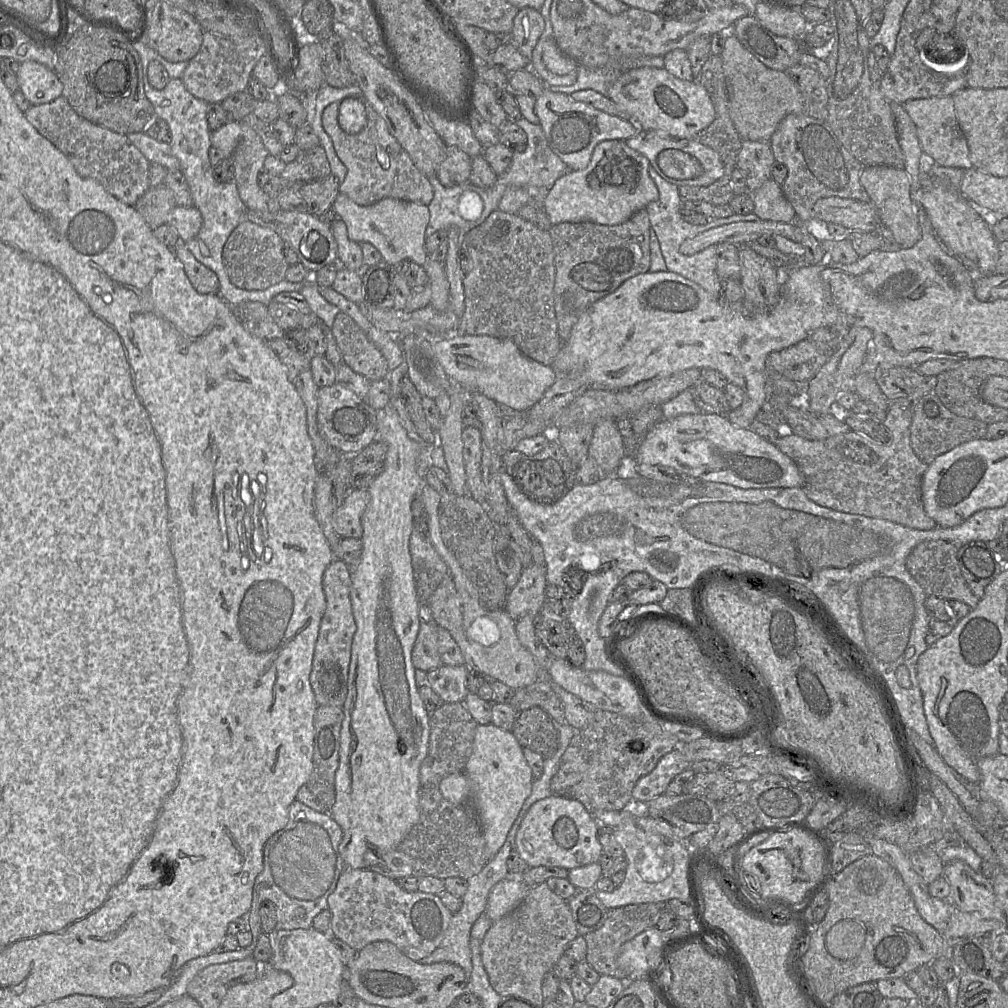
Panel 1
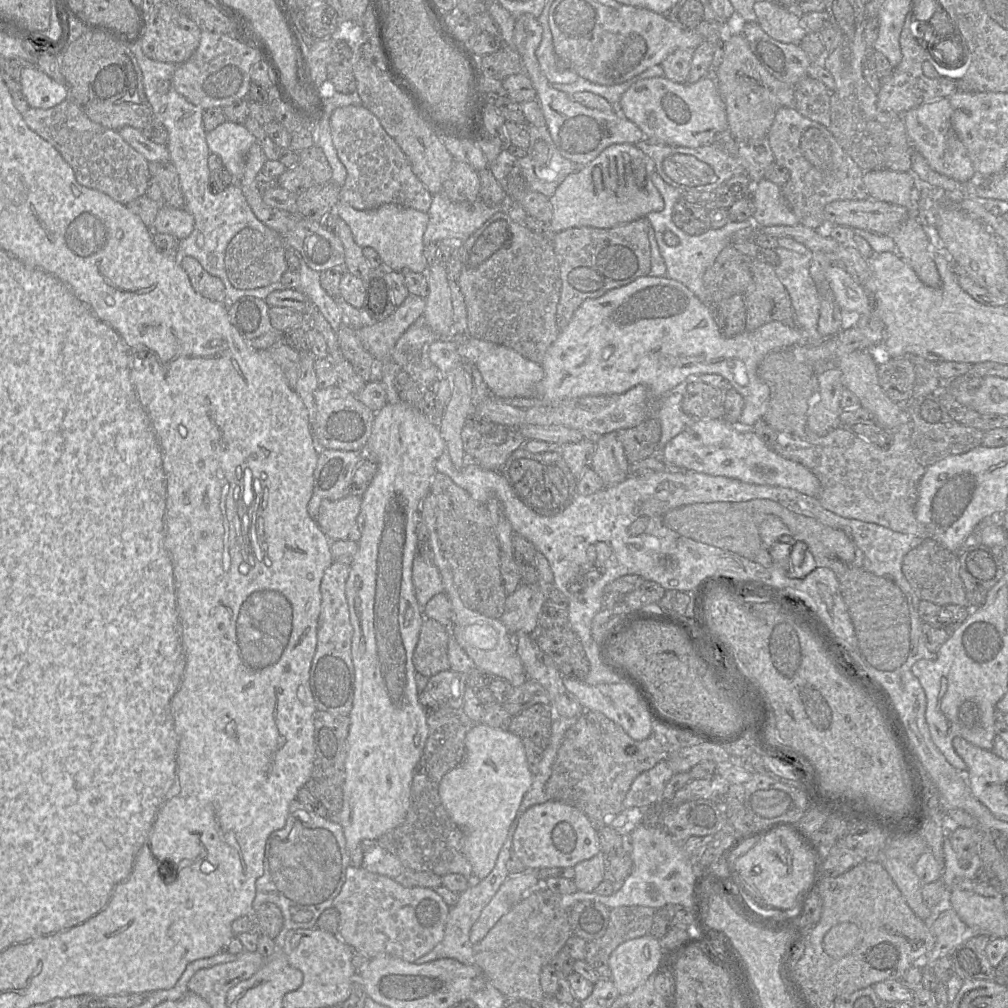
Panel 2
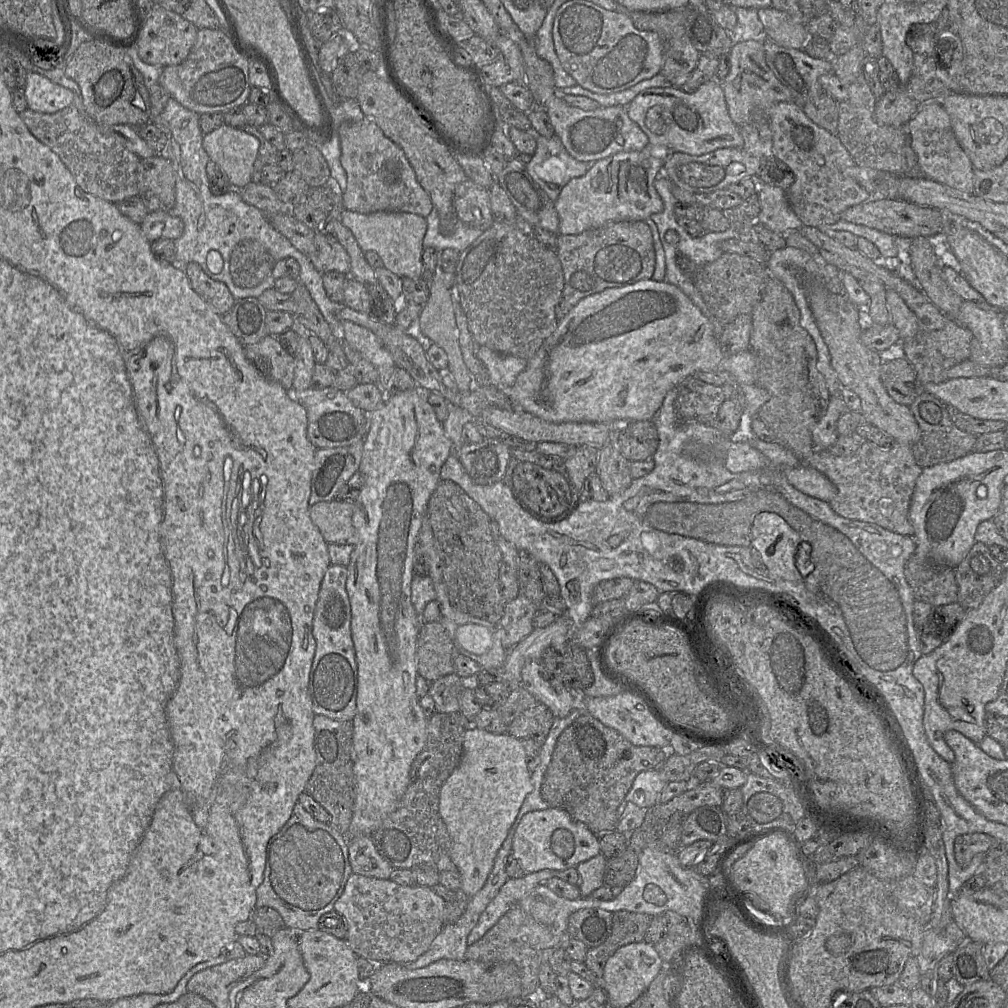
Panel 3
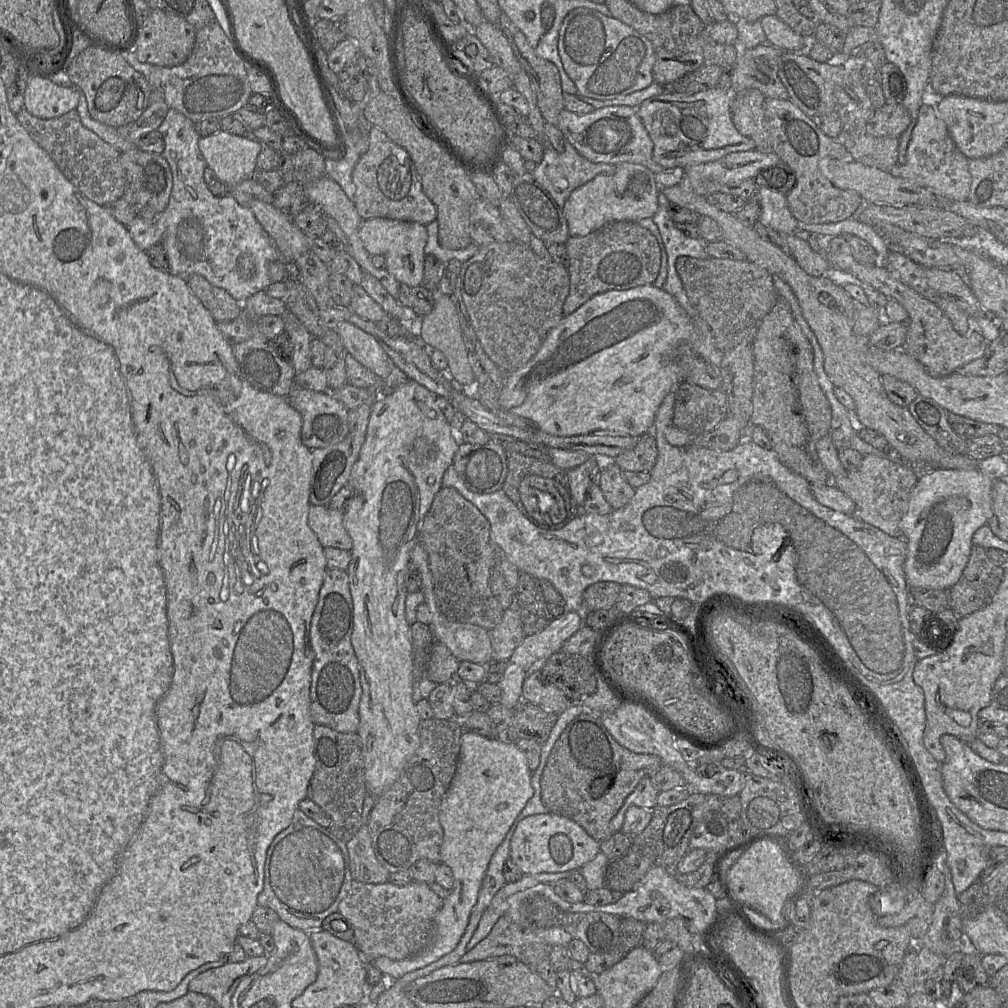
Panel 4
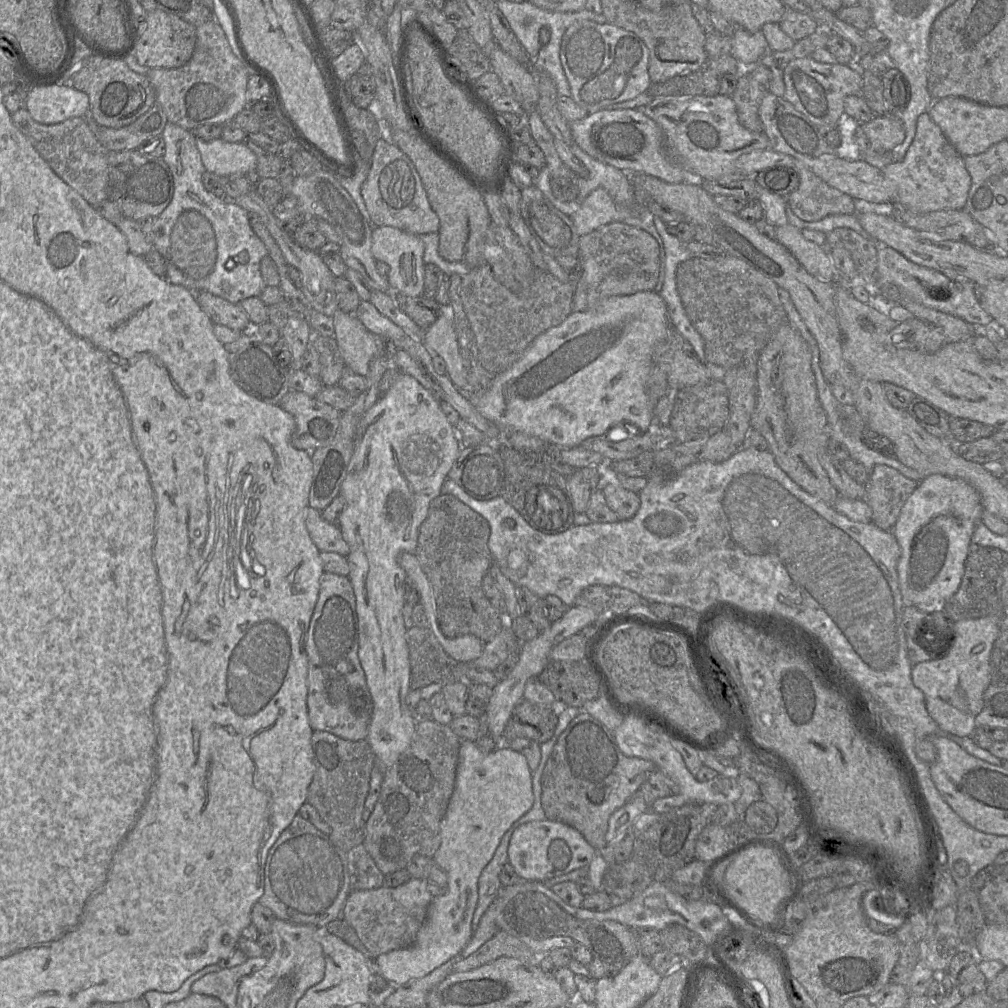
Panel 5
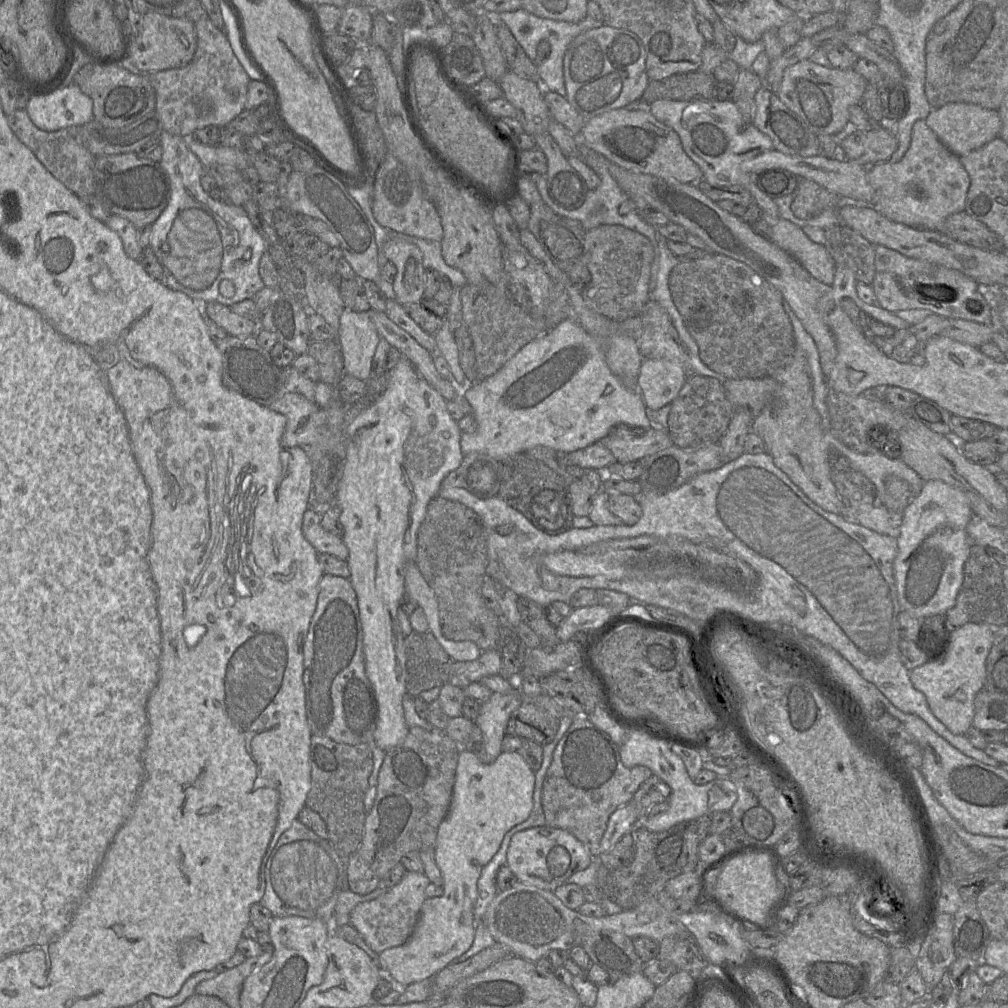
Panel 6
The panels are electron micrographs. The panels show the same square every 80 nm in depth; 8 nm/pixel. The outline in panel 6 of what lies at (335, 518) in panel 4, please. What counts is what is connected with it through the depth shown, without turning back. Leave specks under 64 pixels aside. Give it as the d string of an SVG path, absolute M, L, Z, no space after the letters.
M308 508L303 515L303 535L313 548L321 554L330 554L347 561L348 548L342 538L327 532L321 525L322 514Z

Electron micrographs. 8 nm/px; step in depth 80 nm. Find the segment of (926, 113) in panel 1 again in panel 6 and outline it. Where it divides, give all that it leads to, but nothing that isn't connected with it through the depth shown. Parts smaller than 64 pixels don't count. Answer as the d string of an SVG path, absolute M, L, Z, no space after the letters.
M926 120L915 122L910 147L899 162L882 162L868 167L868 181L874 195L870 206L891 221L914 228L936 231L939 223L949 215L965 210L970 177L964 169L961 158L950 151L928 127Z

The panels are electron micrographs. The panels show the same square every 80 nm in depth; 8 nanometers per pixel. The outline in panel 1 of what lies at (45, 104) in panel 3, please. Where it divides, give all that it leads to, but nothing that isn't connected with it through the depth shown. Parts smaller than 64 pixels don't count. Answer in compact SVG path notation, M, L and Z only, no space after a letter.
M30 60L20 63L16 76L31 105L48 103L62 95L63 84L58 76L41 63Z

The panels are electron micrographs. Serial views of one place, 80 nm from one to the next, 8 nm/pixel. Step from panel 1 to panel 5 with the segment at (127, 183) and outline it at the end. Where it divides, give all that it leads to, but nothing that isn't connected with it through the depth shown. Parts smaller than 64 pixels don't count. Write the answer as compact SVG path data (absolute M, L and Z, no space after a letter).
M26 108L11 114L13 124L30 141L51 169L90 205L108 199L109 152L90 129L86 117L73 117L53 125L40 124L33 120Z

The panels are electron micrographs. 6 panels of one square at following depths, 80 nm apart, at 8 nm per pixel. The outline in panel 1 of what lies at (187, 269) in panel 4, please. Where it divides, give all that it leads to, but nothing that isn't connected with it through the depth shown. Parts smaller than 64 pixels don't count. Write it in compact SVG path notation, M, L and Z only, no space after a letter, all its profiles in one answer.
M180 78L170 79L161 90L150 84L144 84L144 93L151 102L155 116L162 118L169 126L170 147L172 153L180 162L180 169L189 186L193 205L202 216L203 222L197 235L184 242L185 247L204 266L211 269L218 277L218 294L230 306L245 301L261 302L268 305L281 292L299 292L303 282L289 282L282 280L265 290L244 290L231 283L222 260L222 251L231 232L243 221L247 220L247 207L242 202L234 179L227 183L219 183L213 177L214 167L209 160L211 147L211 130L207 121L207 102L196 98L187 91Z

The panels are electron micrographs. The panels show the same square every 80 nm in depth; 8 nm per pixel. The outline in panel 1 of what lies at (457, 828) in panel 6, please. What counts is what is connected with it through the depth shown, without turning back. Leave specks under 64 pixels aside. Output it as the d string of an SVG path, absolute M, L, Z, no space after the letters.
M492 723L478 724L474 736L472 754L464 772L446 776L440 783L442 796L454 805L471 800L482 828L487 850L487 860L491 860L503 846L507 834L516 820L524 801L531 794L533 775L523 755L523 748L511 731L503 730Z

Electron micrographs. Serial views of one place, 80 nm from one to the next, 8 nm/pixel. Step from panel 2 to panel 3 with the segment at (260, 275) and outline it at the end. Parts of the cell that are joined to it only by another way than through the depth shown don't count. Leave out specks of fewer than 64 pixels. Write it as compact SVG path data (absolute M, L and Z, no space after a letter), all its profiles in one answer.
M256 240L239 242L229 262L231 278L236 286L253 288L272 275L276 260Z

